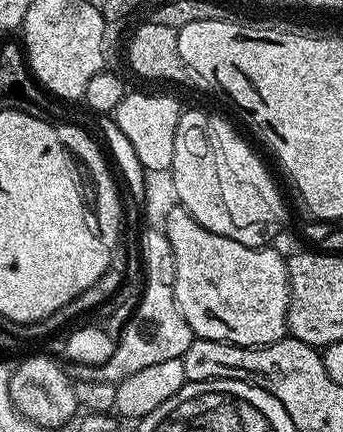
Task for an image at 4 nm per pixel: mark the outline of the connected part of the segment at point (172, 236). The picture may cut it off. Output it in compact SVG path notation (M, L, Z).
M178 203L170 214L167 215L166 225L164 227L167 239L171 243L171 251L175 259L175 275L173 276L173 290L175 291L175 299L179 311L187 319L187 323L193 328L194 334L203 339L211 339L212 341L226 341L232 345L270 345L276 341L281 341L287 336L287 326L285 316L289 310L289 267L286 258L280 257L273 247L258 247L252 249L243 243L239 243L230 237L223 235L215 235L215 231L207 231L207 227L203 227L199 223L195 223L195 219L191 214Z

